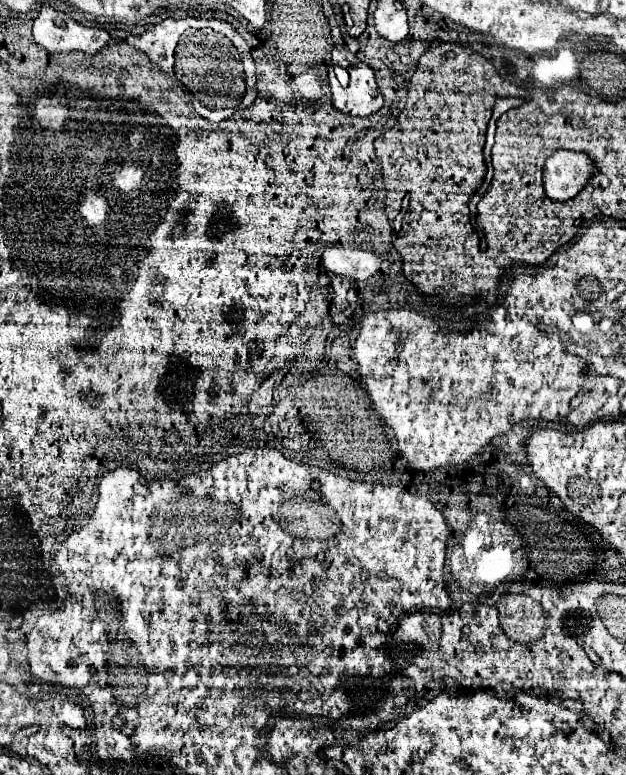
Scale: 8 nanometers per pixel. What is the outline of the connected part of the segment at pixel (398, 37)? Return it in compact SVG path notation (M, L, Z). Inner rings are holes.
M376 11L374 23L376 23L378 33L392 43L406 39L406 35L408 35L406 11Z

